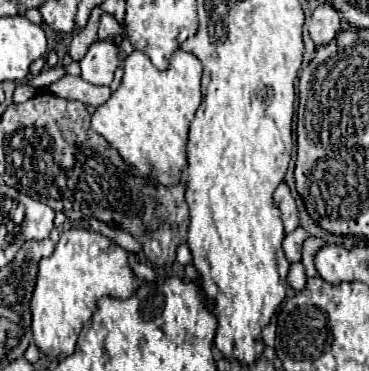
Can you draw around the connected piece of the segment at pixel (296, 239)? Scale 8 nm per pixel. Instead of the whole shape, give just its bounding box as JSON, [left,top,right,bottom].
[283,226,307,262]

